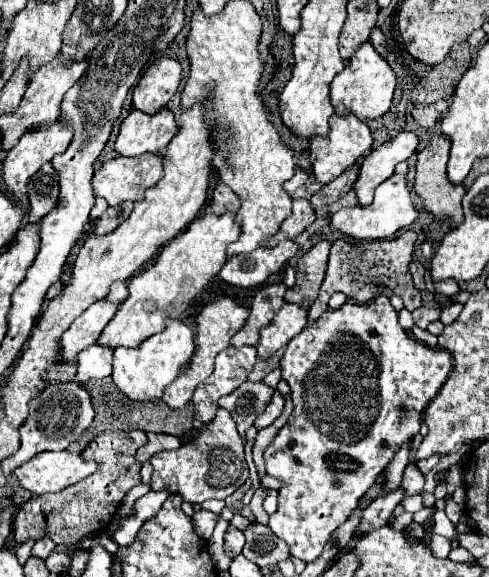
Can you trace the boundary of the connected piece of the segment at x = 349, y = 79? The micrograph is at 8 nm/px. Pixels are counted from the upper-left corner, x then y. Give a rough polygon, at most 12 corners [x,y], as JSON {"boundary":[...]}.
{"boundary":[[366,42],[332,80],[338,116],[388,112],[396,74]]}

